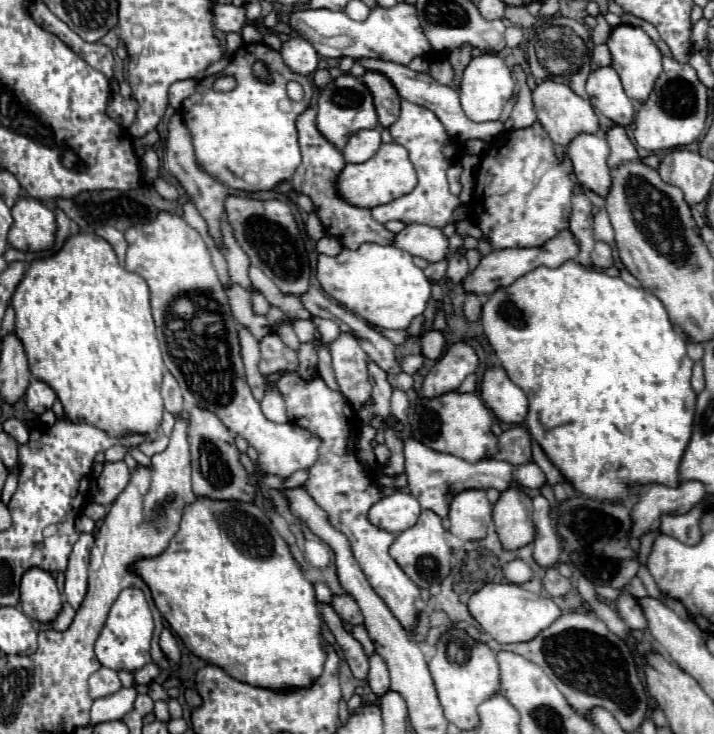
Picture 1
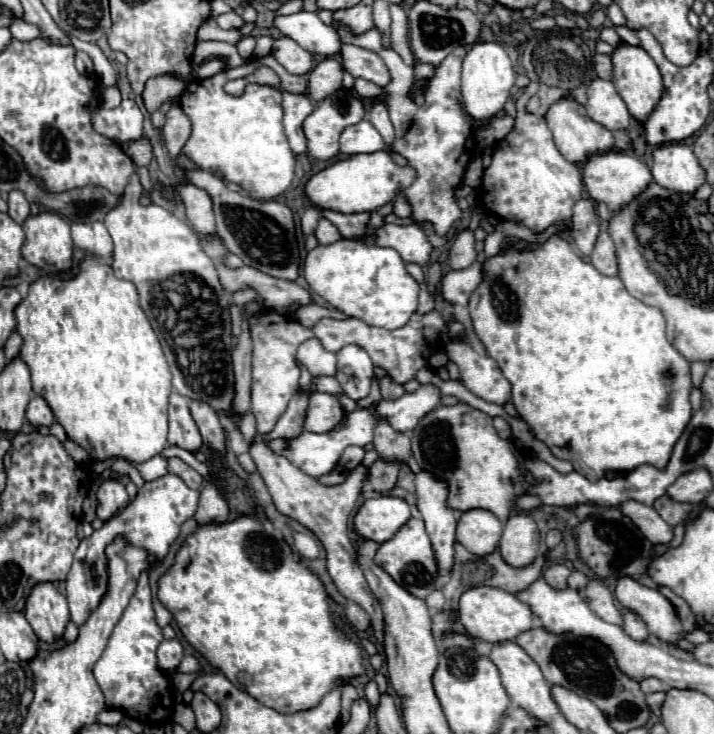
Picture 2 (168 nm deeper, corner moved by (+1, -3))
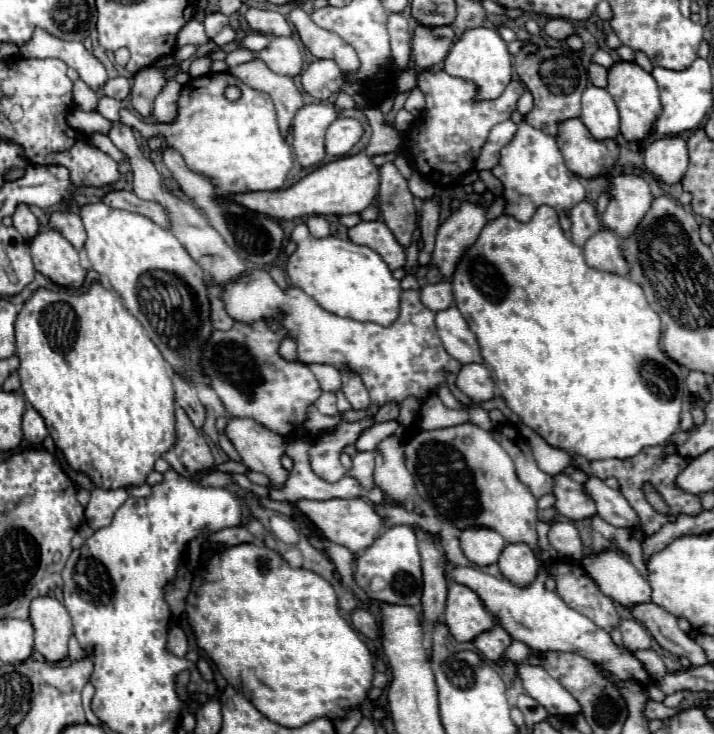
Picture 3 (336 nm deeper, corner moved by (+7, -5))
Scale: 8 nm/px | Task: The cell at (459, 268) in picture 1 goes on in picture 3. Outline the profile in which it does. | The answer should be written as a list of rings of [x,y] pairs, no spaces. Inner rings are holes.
[[[464,201],[460,209],[454,211],[440,225],[430,265],[436,265],[442,271],[442,275],[450,279],[456,271],[460,255],[464,255],[464,251],[468,251],[468,247],[476,243],[484,225],[486,225],[486,209]]]

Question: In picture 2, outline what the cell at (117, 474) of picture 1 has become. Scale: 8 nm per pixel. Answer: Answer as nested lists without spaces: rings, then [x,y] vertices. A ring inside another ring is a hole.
[[[104,481],[98,489],[98,517],[108,521],[116,511],[126,507],[130,501],[126,489],[118,481]]]

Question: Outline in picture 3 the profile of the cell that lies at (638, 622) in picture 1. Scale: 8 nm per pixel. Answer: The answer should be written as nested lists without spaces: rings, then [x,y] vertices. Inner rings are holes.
[[[622,619],[620,621],[620,631],[622,631],[622,643],[624,643],[626,649],[630,649],[630,651],[650,649],[652,635],[648,633],[648,629],[640,621]]]

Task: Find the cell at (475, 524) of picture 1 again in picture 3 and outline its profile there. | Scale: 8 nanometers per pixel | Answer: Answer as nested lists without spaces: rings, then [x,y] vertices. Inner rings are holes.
[[[466,527],[460,533],[460,547],[470,563],[484,567],[498,561],[506,541],[488,527]]]

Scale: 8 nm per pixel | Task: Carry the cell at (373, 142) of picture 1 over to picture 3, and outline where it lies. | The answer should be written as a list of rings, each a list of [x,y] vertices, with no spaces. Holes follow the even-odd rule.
[[[340,117],[326,131],[326,153],[332,157],[346,155],[364,135],[364,127],[358,119]]]

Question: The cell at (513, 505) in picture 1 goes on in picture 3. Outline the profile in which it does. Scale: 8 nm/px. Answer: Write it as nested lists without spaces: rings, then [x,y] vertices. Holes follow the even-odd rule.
[[[506,543],[498,557],[500,573],[514,585],[528,585],[538,573],[538,561],[526,543]]]

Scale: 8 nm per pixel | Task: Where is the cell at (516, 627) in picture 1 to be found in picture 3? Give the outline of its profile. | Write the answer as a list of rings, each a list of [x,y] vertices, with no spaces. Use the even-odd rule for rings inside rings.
[[[460,583],[448,587],[446,625],[456,641],[474,641],[480,633],[490,631],[496,623],[496,617],[486,611],[484,603],[470,587]]]

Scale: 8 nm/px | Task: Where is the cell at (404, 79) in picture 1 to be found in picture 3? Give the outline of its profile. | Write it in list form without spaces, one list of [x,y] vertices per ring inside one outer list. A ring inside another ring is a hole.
[[[294,7],[290,11],[290,21],[294,23],[300,39],[314,57],[332,59],[344,73],[354,73],[360,69],[360,59],[356,51],[348,43],[344,43],[336,33],[318,27],[306,11]]]

